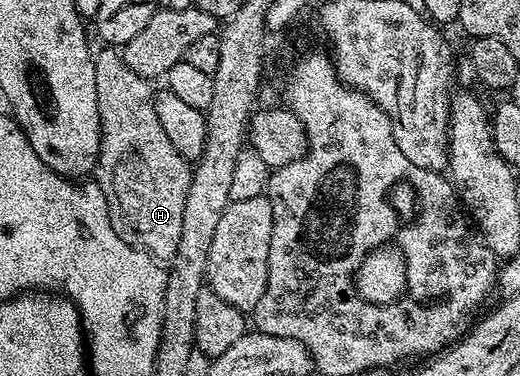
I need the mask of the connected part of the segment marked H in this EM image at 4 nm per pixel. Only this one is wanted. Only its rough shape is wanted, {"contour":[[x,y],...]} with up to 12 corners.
{"contour":[[96,51],[95,181],[115,232],[172,260],[190,159],[150,79]]}

